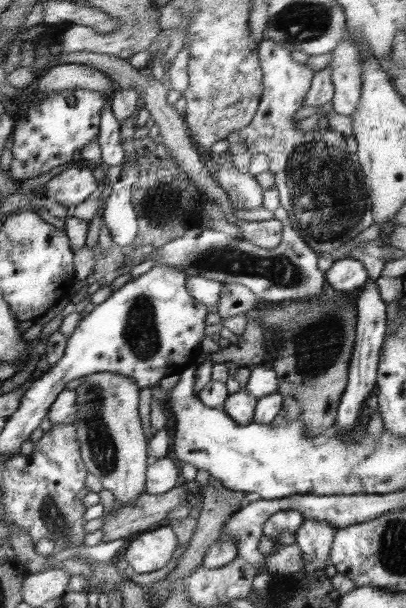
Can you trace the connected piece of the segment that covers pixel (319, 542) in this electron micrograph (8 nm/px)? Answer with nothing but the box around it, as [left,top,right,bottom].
[293,521,338,575]

